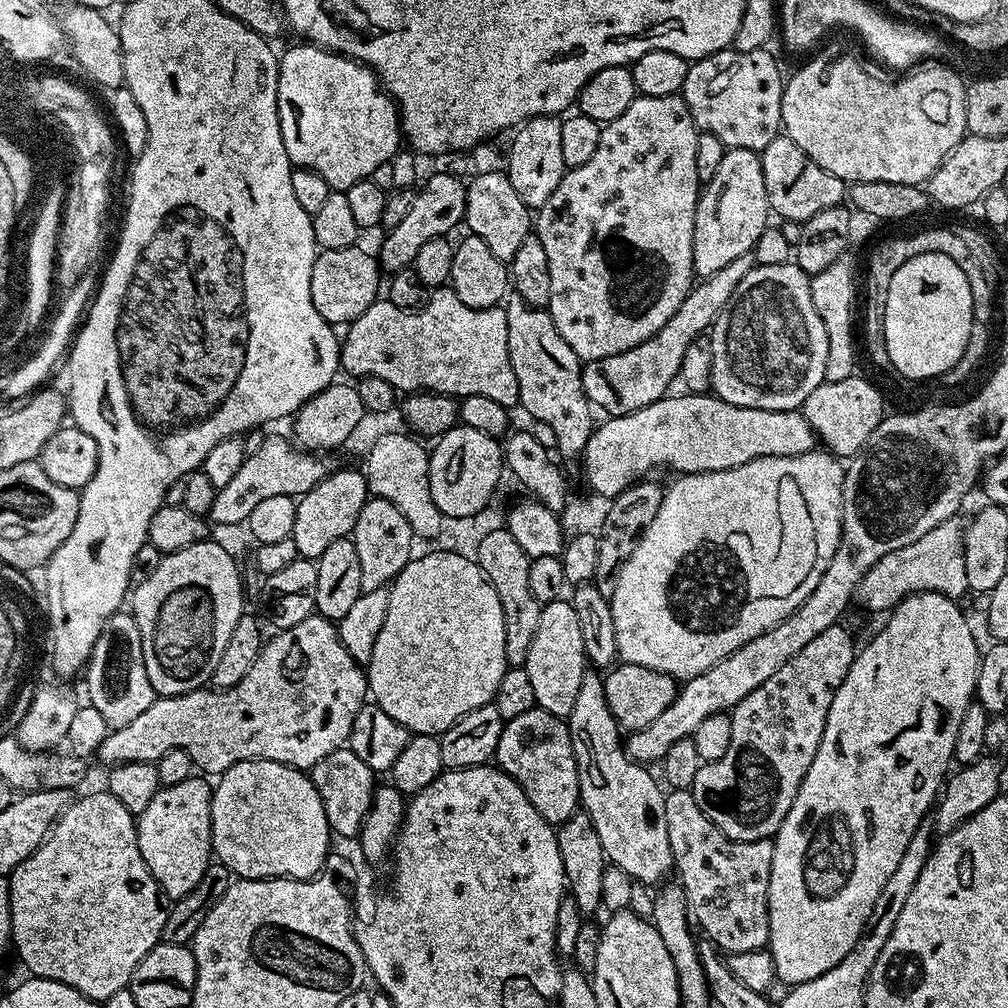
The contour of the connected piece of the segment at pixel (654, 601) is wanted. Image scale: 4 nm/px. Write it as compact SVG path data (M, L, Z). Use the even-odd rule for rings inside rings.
M813 450L797 456L767 456L754 462L746 462L730 470L717 472L690 472L676 478L672 485L667 485L664 501L654 514L654 522L640 535L634 554L622 566L618 578L618 590L610 598L614 630L616 631L616 655L623 663L634 666L646 666L650 670L658 670L662 674L670 674L683 682L710 670L722 658L734 654L738 646L746 646L750 638L758 638L766 630L770 630L778 622L782 622L791 612L798 610L802 602L818 586L818 578L826 574L830 566L830 558L834 558L836 547L840 541L840 519L842 518L842 490L846 468L837 457L827 450Z

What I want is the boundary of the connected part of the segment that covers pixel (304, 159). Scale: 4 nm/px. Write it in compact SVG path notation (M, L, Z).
M296 42L293 48L281 51L278 56L278 122L282 130L282 146L296 168L308 168L326 178L338 192L347 192L354 182L367 180L382 163L392 160L402 148L400 114L395 100L384 91L377 73L353 60L319 48L311 42Z

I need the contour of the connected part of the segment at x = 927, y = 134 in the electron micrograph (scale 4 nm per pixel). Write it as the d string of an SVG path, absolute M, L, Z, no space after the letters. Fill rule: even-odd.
M827 44L812 54L817 56L809 55L809 60L792 77L787 77L780 119L783 131L818 166L846 182L923 185L968 132L965 77L936 62L901 75L901 80L879 80L864 69L863 62L850 49Z

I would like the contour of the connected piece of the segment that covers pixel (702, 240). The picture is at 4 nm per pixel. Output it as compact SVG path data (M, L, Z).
M730 148L724 153L721 165L718 166L714 178L707 181L701 191L700 200L696 204L694 224L694 258L692 259L693 273L704 279L710 274L722 270L723 266L741 257L746 252L752 252L761 234L768 227L770 220L768 195L766 194L765 178L762 177L760 155L745 148Z

